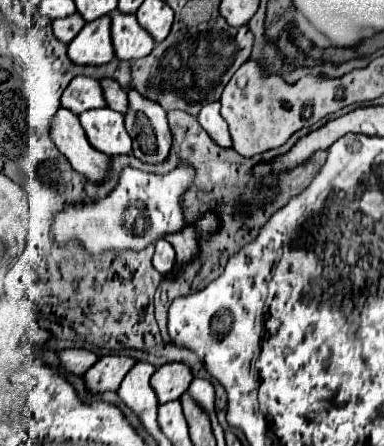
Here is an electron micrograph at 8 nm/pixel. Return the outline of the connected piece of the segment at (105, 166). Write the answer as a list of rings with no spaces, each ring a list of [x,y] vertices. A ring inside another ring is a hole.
[[[60,108],[54,120],[52,140],[56,148],[68,158],[70,166],[92,184],[106,182],[112,158],[90,146],[78,122],[78,116],[66,108]]]

